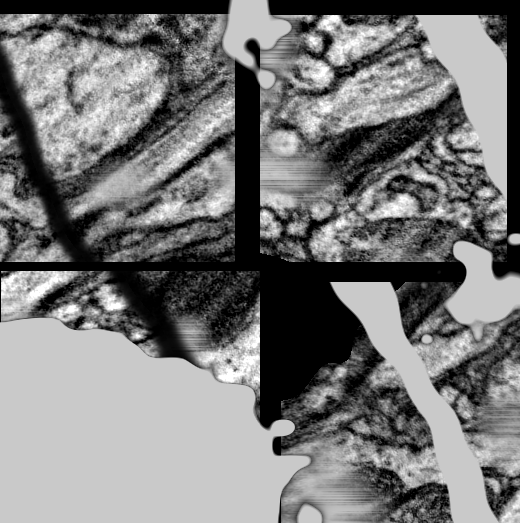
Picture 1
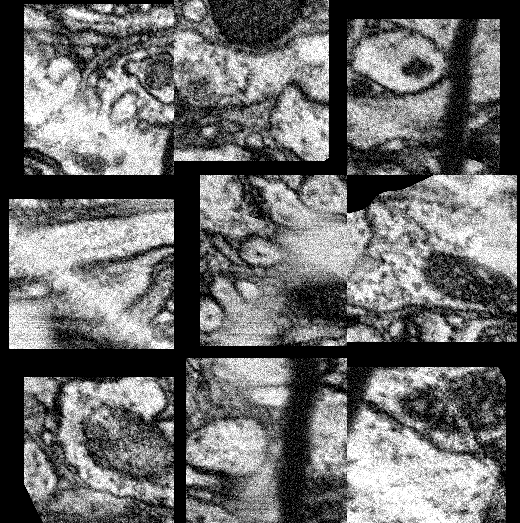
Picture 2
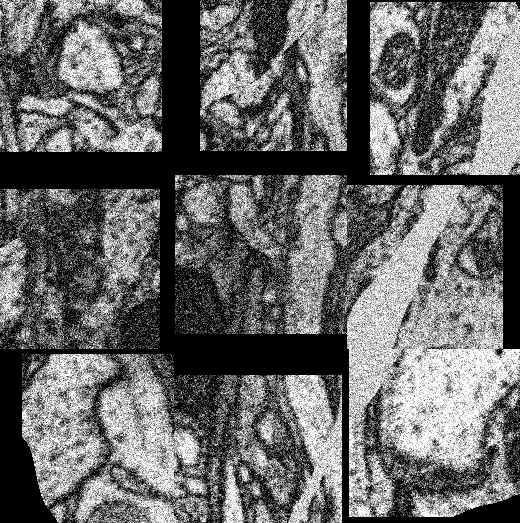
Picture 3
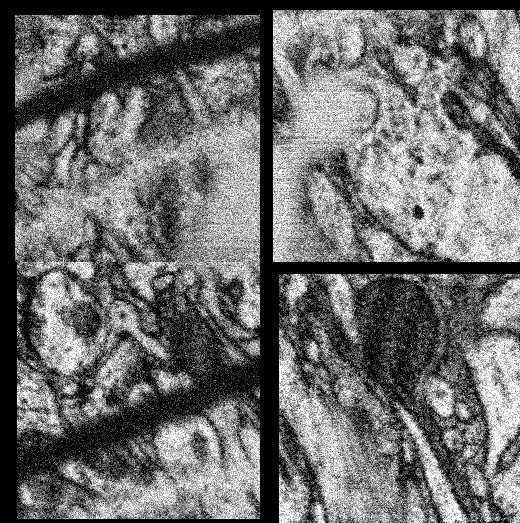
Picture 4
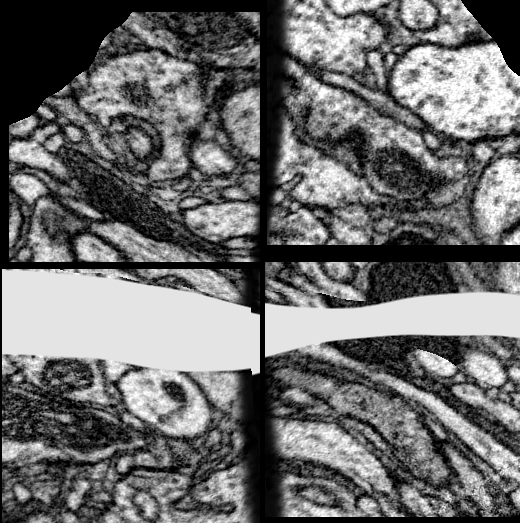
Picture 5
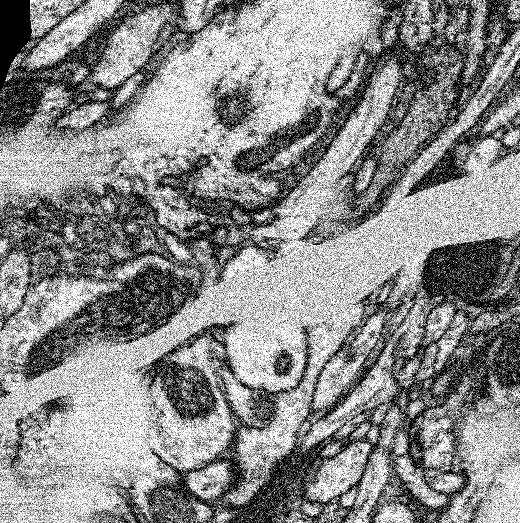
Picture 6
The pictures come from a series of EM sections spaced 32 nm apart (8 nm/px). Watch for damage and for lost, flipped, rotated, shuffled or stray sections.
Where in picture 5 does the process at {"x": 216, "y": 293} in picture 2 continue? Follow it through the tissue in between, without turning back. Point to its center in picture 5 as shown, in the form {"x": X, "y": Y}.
{"x": 32, "y": 154}

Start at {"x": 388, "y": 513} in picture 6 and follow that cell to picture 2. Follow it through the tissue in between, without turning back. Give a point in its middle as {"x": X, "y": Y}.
{"x": 227, "y": 445}

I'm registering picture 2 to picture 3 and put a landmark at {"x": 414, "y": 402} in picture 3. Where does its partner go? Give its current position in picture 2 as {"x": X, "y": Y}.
{"x": 434, "y": 517}

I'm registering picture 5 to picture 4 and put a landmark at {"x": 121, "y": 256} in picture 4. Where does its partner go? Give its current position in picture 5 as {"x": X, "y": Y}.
{"x": 366, "y": 224}

